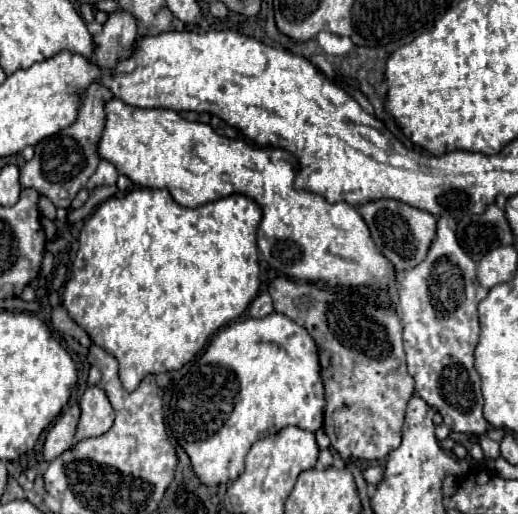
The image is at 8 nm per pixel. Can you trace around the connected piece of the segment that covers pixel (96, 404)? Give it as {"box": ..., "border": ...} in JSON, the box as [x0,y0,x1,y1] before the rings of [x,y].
{"box":[77,385,115,439],"border":[[[99,385],[87,387],[81,397],[81,419],[77,425],[77,439],[89,439],[103,435],[115,419],[115,411],[105,395],[105,391]]]}

